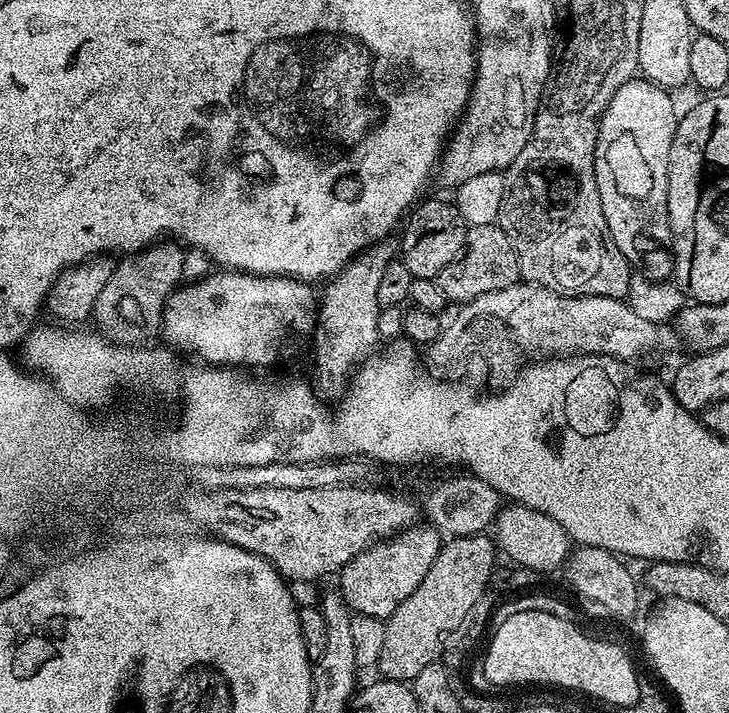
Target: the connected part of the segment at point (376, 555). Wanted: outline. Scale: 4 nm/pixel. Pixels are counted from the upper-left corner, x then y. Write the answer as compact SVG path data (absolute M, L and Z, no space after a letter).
M417 522L412 527L405 528L403 532L389 536L387 540L377 540L366 551L359 552L354 559L346 562L344 568L340 569L338 591L355 615L387 621L388 616L394 614L394 610L398 610L398 606L402 606L402 602L406 602L406 598L410 598L410 594L414 594L418 586L422 586L422 578L426 578L434 558L438 558L441 543L441 533L427 522Z

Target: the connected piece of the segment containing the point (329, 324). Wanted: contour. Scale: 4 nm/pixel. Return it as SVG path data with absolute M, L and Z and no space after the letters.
M395 239L377 240L359 252L323 285L324 293L321 291L318 296L316 326L310 337L310 348L312 344L312 352L316 355L315 383L321 397L343 396L356 369L377 351L376 344L381 343L378 330L381 309L378 302L378 278L382 278L388 263L397 259L397 256L398 244Z

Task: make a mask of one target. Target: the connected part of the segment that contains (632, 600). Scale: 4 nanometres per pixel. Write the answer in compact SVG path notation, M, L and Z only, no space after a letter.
M576 546L568 553L562 575L568 579L569 586L576 591L576 596L584 603L586 611L593 612L596 616L609 616L612 620L628 620L636 612L641 589L637 577L635 580L631 570L624 564L627 563L621 557L605 548Z

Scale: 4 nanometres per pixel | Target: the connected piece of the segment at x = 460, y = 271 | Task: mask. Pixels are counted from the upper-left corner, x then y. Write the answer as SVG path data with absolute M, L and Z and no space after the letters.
M499 224L474 225L468 228L468 241L459 258L439 272L434 283L442 290L445 301L453 300L453 305L459 306L482 294L490 294L490 290L506 290L506 286L521 283L520 259Z

